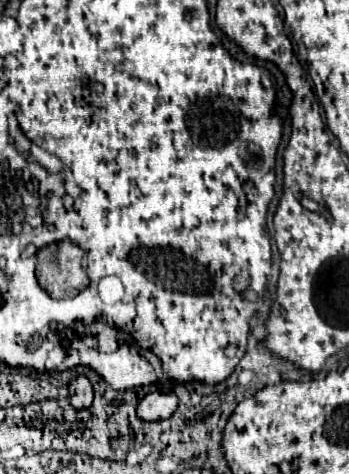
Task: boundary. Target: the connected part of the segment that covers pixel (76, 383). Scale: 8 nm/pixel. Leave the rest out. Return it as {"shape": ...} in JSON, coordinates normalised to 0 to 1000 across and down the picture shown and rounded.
{"shape":[[[241,791],[218,795],[212,804],[201,804],[195,829],[201,829],[195,838],[201,838],[206,859],[218,859],[218,863],[241,863],[241,859],[258,859],[258,854],[264,854],[269,825],[264,825],[258,804],[252,804]]]}

